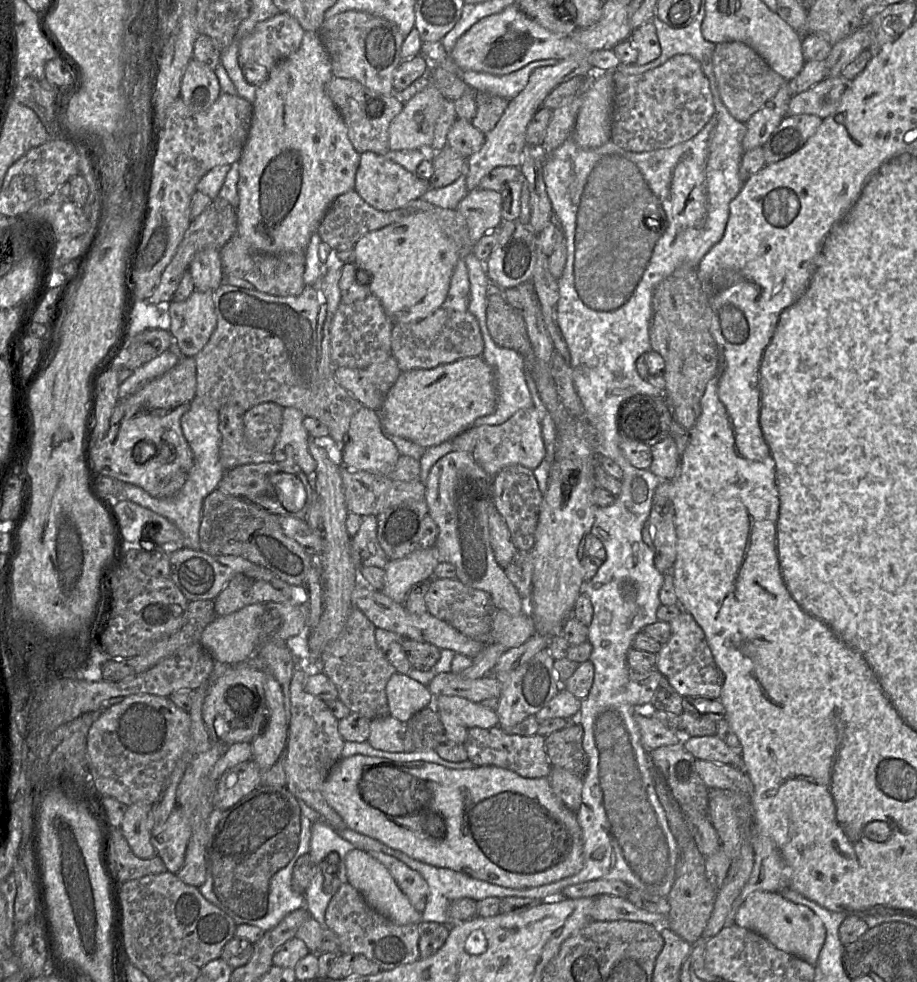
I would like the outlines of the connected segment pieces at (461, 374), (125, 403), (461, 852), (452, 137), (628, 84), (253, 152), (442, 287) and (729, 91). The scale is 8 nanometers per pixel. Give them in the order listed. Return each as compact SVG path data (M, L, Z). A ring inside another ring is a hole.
M470 356L430 369L402 371L380 408L381 426L386 433L413 441L425 448L450 441L475 425L478 418L492 414L497 404L494 371L479 356Z
M183 356L168 372L150 380L130 396L118 401L110 418L107 434L93 442L91 457L96 471L105 476L136 485L153 497L174 496L186 482L194 467L192 450L181 428L181 417L196 397L195 357Z
M357 754L341 758L336 763L324 782L322 793L327 803L339 814L347 828L378 840L420 862L462 872L472 878L495 885L514 889L541 886L572 876L578 873L584 865L583 835L576 812L567 808L554 794L548 777L525 778L511 770L497 766L452 769L423 760L396 762L387 758Z
M457 118L447 134L447 146L465 159L479 151L484 134L471 121Z
M676 55L659 67L639 75L623 75L615 71L613 81L610 140L627 151L653 151L686 142L705 127L714 112L709 80L704 75L700 63L690 55Z
M305 31L300 47L286 59L276 64L269 72L268 78L258 86L252 103L253 114L249 133L244 144L239 163L239 180L237 184L239 205L237 207L237 235L245 240L254 250L273 255L306 251L310 239L317 229L332 202L341 194L355 190L356 172L359 167L360 154L348 138L347 127L337 108L327 93L327 84L332 79L330 57L325 50L317 31Z
M420 212L365 234L353 247L355 264L371 275L369 289L394 322L429 316L444 303L451 276L461 258L455 243L430 215Z
M738 41L716 44L713 70L722 102L736 120L745 124L786 82L754 49Z

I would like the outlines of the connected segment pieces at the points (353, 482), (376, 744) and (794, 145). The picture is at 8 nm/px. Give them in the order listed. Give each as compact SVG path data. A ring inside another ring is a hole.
M341 463L340 473L343 483L346 508L358 515L377 515L384 508L404 500L422 500L425 497L425 481L418 478L412 481L392 480L365 471L351 470Z
M389 714L371 720L368 742L376 750L404 752L404 733L404 724Z
M809 114L786 115L763 145L765 164L779 162L800 150L822 120Z

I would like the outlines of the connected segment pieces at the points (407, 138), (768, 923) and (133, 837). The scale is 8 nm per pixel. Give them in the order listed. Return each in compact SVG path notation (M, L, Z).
M429 84L404 104L402 111L389 126L390 150L414 150L431 147L434 129L447 99L434 85Z
M779 892L751 893L738 909L734 923L764 936L776 948L815 966L826 939L822 920L808 907L784 898Z
M135 803L128 806L120 829L137 857L149 859L157 855L156 849L151 843L152 804Z

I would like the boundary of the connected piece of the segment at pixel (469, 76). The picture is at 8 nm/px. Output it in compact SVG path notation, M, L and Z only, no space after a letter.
M447 57L442 67L457 75L474 91L487 92L506 99L517 96L528 84L531 73L539 67L552 66L546 62L531 62L528 65L506 75L492 75L488 73L461 70Z

